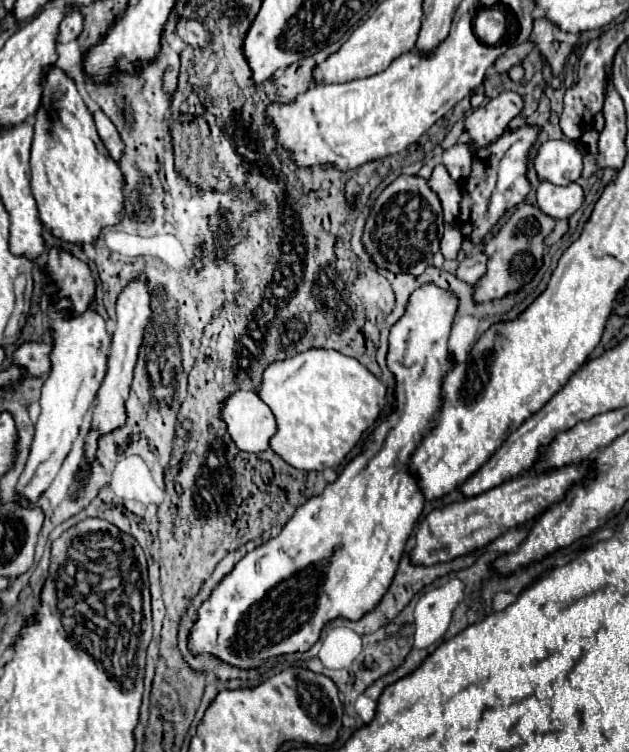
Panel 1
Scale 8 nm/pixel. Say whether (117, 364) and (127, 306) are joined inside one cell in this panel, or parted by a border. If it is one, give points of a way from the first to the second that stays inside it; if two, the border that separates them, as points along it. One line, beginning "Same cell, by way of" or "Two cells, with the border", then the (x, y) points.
Same cell, by way of (124, 335)

